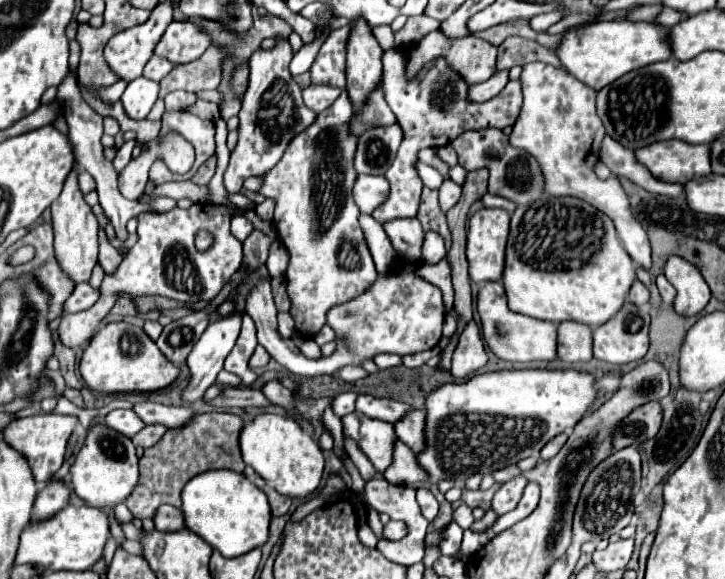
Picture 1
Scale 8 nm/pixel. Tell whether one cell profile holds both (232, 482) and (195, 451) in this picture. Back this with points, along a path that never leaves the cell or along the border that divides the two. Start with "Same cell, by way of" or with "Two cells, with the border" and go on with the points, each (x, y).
Two cells, with the border (180, 508), (182, 506), (181, 494), (183, 488), (191, 478), (209, 470), (218, 469), (229, 469), (233, 470), (233, 472), (243, 473)

